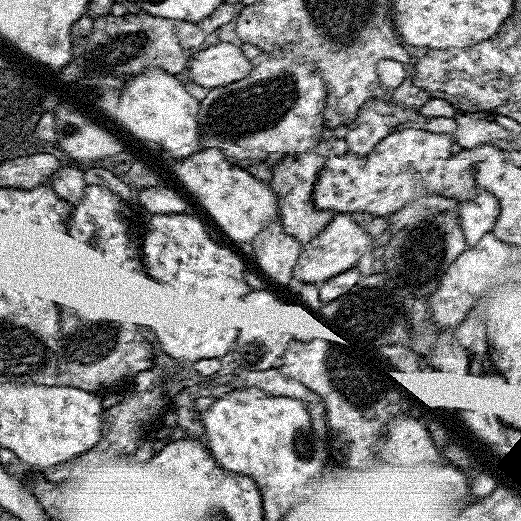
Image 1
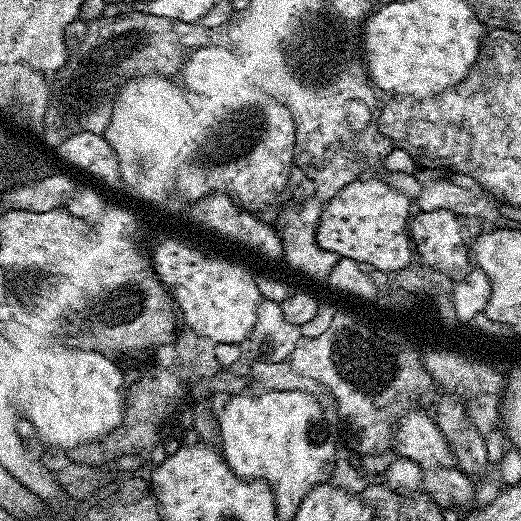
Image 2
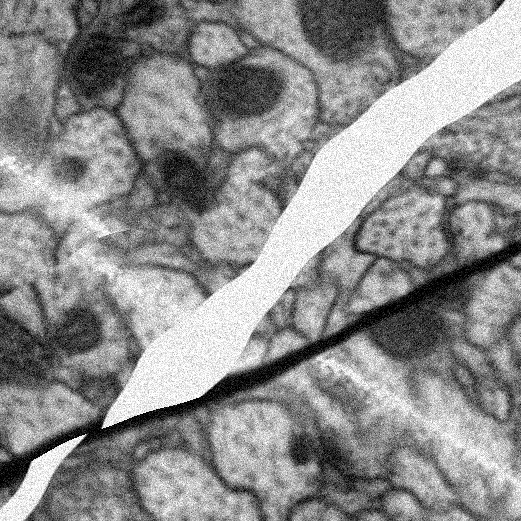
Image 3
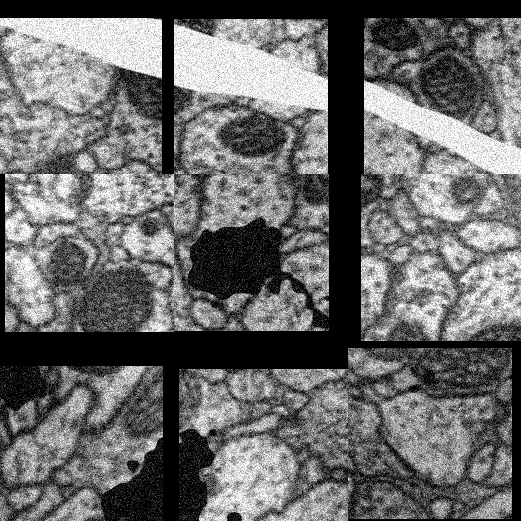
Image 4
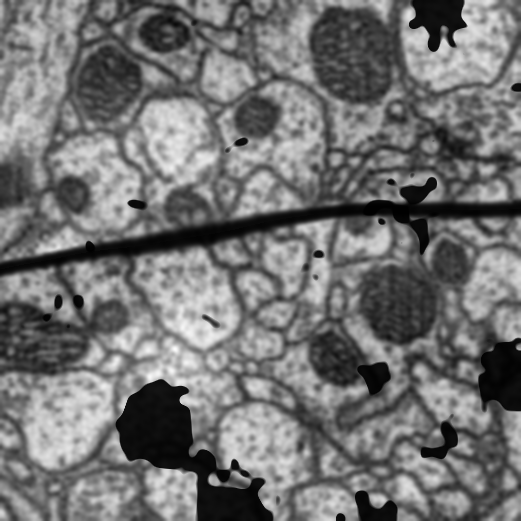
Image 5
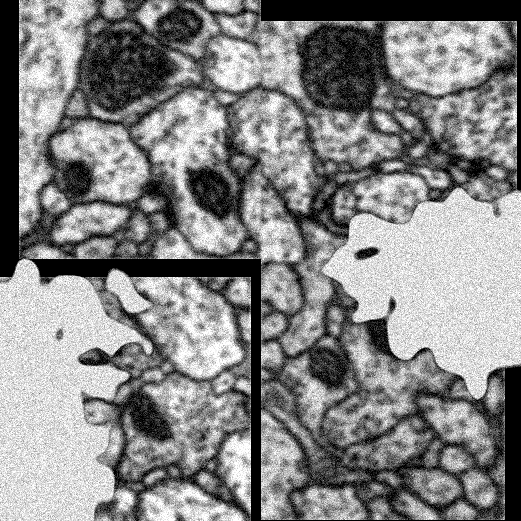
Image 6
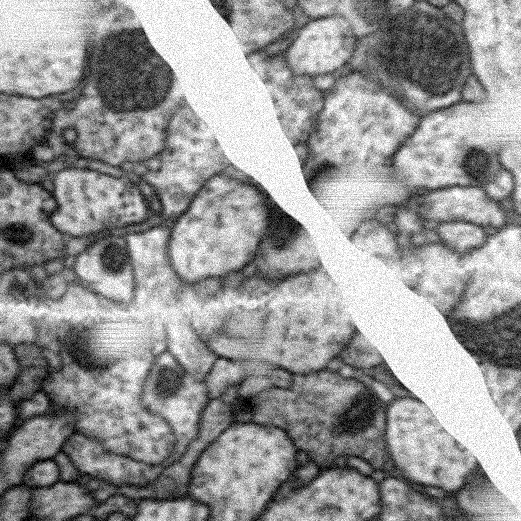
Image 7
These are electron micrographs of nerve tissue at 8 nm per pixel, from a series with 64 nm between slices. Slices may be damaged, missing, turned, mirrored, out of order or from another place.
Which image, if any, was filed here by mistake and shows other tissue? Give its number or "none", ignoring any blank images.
none

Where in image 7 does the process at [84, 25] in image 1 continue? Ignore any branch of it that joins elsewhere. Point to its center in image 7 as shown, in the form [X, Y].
[454, 12]

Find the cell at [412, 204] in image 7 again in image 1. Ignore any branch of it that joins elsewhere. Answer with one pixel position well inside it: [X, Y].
[26, 171]

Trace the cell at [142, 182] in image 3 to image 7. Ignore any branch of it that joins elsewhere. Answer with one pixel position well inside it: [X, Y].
[409, 224]

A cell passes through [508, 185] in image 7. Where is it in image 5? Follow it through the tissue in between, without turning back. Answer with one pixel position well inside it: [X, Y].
[49, 207]

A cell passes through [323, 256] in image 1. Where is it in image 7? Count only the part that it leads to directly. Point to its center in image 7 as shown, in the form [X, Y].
[108, 268]

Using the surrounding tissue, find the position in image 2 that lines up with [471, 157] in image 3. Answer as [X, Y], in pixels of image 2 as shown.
[436, 153]

